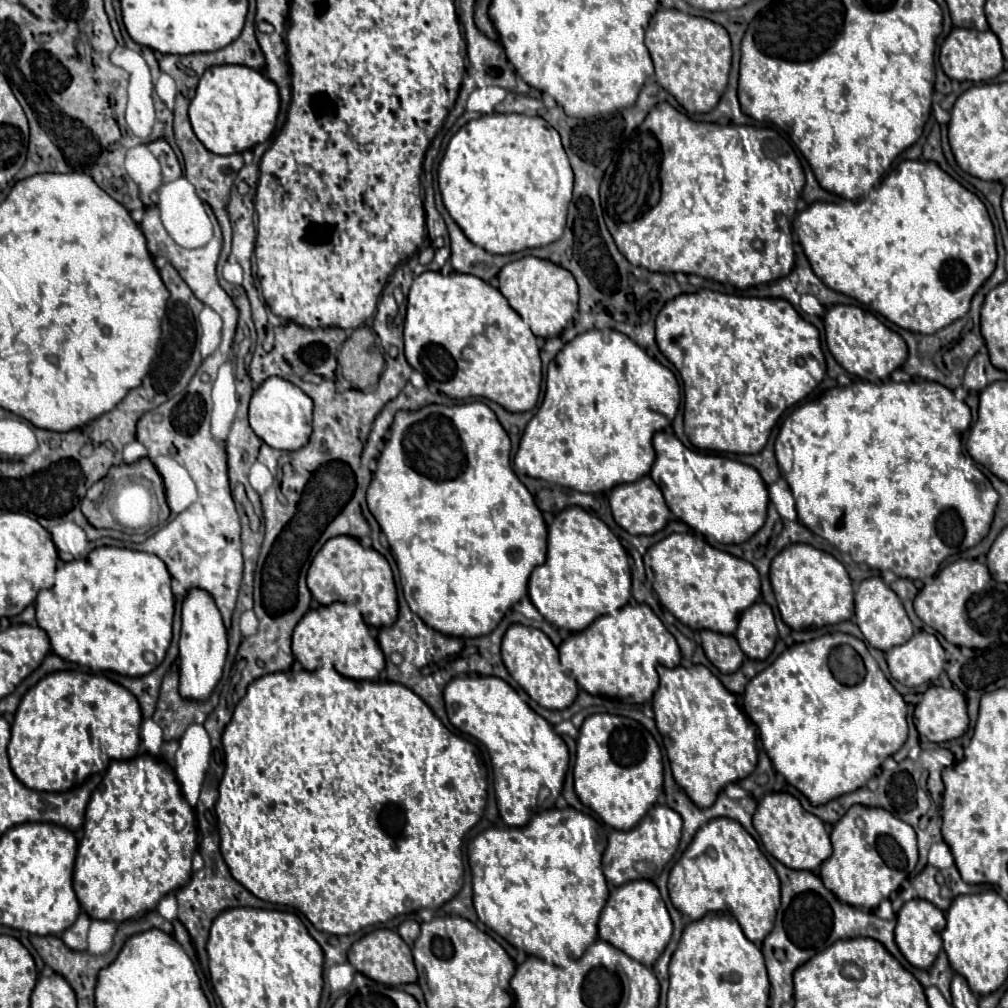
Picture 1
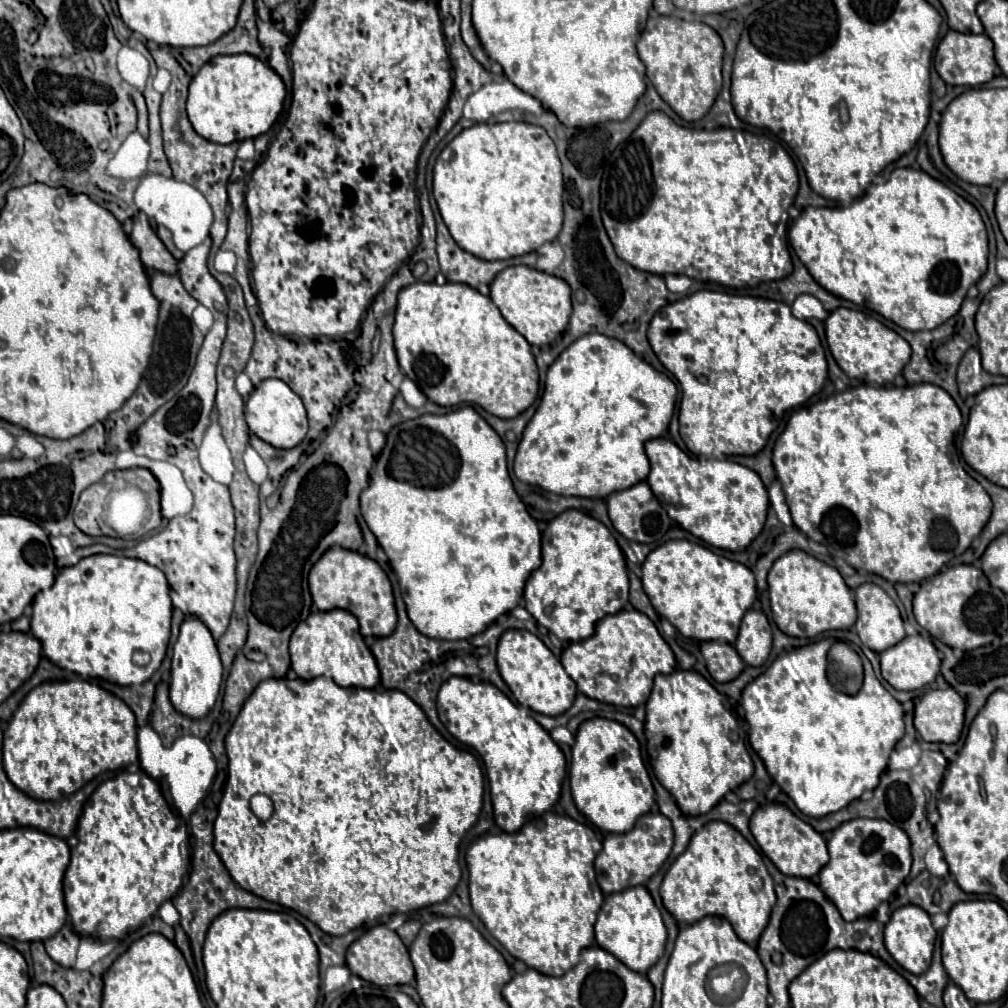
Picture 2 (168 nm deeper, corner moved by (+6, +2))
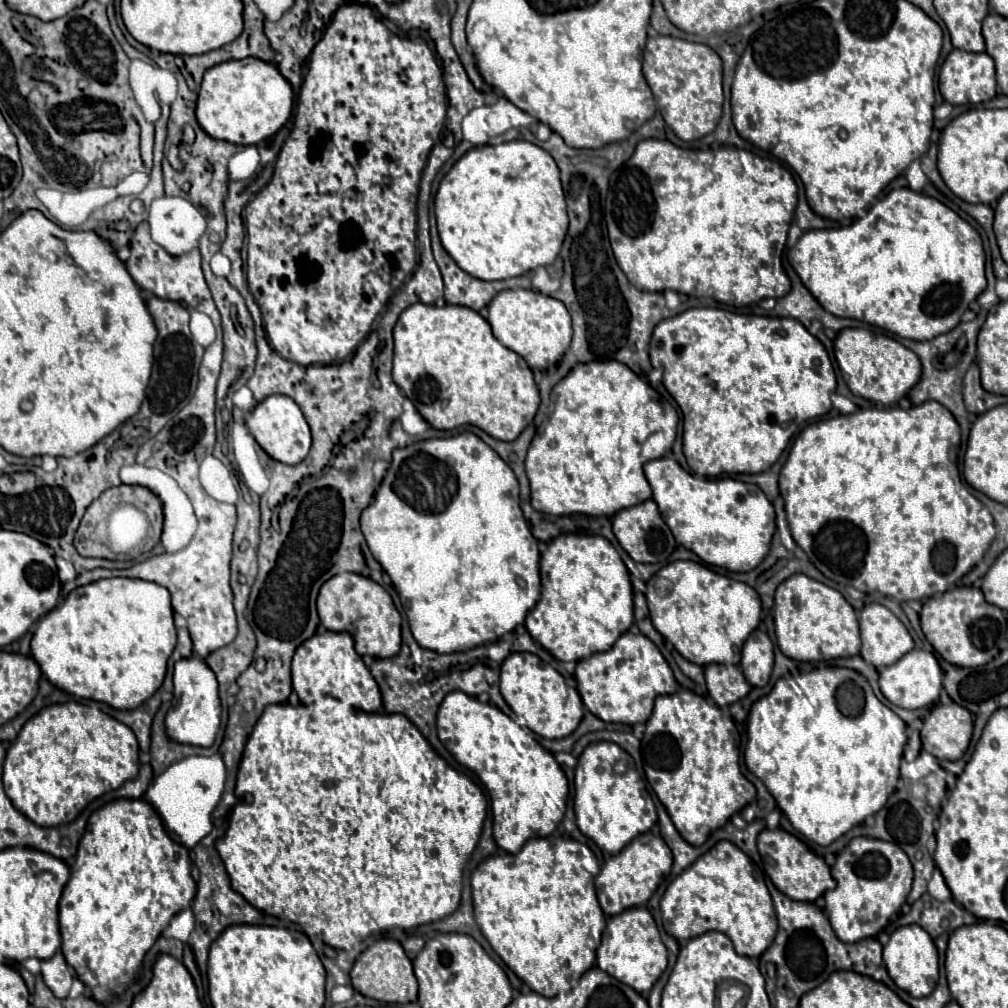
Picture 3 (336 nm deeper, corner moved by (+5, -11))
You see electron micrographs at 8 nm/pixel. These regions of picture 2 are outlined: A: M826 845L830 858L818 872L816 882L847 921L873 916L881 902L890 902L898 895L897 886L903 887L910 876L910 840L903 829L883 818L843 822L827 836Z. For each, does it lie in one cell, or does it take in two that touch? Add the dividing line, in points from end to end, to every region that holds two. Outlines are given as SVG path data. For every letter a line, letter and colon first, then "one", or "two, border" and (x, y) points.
A: one

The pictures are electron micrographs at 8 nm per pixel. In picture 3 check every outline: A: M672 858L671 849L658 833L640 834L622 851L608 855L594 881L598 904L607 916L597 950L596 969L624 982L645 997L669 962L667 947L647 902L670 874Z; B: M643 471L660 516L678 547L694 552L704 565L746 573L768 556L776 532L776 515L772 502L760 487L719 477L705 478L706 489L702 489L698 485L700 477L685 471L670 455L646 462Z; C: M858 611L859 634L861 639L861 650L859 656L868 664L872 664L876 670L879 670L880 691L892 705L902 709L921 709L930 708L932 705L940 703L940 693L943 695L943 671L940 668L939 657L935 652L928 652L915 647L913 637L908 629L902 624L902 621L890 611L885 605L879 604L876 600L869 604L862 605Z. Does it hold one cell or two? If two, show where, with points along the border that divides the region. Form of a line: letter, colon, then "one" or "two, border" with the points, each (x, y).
A: two, border (646, 906), (626, 908), (615, 915), (607, 916)
B: one
C: two, border (915, 648), (912, 648), (898, 660), (883, 666), (879, 670)

